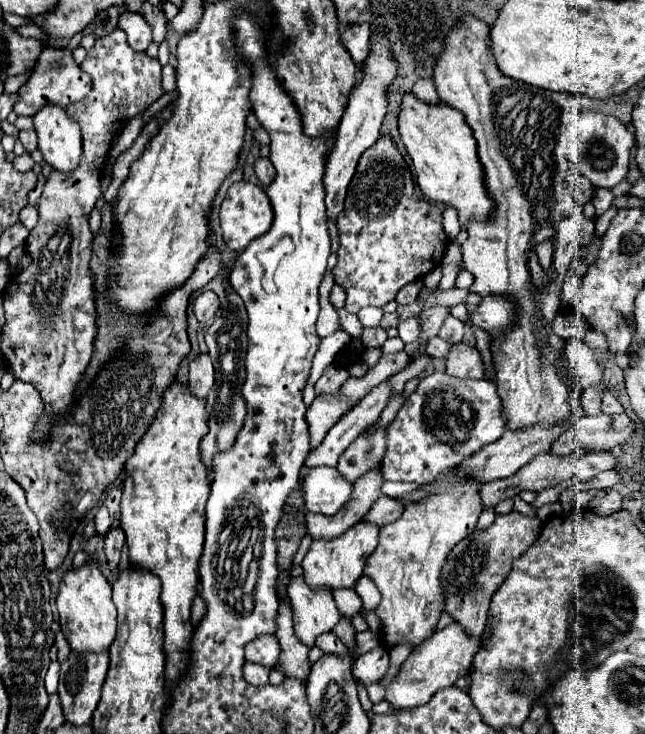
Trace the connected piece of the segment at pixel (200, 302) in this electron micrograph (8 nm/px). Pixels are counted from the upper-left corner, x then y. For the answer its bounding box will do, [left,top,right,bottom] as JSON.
[194,291,220,323]

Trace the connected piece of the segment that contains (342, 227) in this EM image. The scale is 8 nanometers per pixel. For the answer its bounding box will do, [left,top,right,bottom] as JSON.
[332,135,450,313]

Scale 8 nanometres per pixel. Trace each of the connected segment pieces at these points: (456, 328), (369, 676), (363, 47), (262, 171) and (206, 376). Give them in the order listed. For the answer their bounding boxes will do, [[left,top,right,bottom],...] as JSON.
[[438,316,464,343],[352,647,390,685],[342,23,370,69],[256,157,276,187],[190,355,214,399]]

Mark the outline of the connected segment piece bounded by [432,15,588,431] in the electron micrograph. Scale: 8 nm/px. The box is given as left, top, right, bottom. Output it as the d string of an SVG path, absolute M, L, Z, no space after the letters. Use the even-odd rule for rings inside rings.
M464 15L446 33L444 51L434 63L432 79L440 99L464 113L478 145L486 191L494 201L494 211L486 221L468 221L468 241L462 245L462 261L464 269L474 275L470 293L480 297L510 295L516 307L512 327L490 331L494 383L502 399L506 429L564 425L572 419L572 407L556 361L566 341L552 331L552 321L560 309L566 269L588 245L580 233L584 223L582 207L570 195L584 193L582 183L586 179L566 159L564 145L558 145L558 129L568 121L574 109L574 97L540 91L538 87L528 87L500 75L488 47L488 25L474 15ZM542 223L554 229L554 255L552 265L544 271L544 285L534 287L534 233Z

